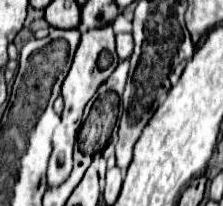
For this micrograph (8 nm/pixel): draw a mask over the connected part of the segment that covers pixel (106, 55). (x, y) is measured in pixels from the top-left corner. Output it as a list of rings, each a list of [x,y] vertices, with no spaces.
[[[112,23],[104,25],[104,27],[96,27],[90,31],[82,33],[78,51],[74,55],[70,73],[66,75],[64,83],[62,83],[62,97],[64,97],[64,111],[62,111],[62,121],[54,133],[54,151],[50,157],[50,165],[48,165],[48,187],[58,187],[62,185],[70,171],[72,171],[72,149],[76,143],[76,135],[78,129],[82,125],[82,113],[86,103],[94,97],[94,93],[98,91],[98,87],[110,77],[110,73],[114,71],[114,67],[118,65],[118,55],[114,49],[114,31],[112,31]]]

